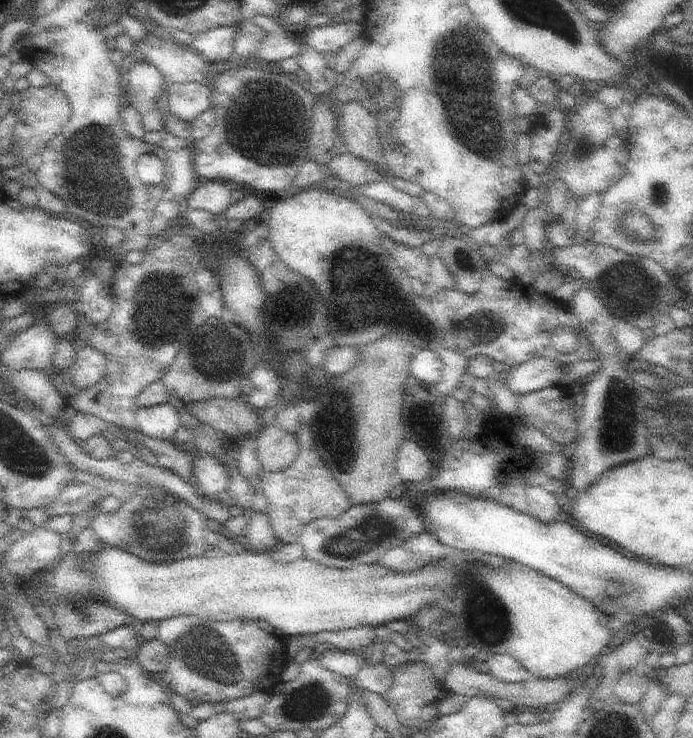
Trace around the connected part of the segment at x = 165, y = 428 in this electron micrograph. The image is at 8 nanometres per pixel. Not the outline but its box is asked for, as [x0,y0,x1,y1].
[135,403,181,441]

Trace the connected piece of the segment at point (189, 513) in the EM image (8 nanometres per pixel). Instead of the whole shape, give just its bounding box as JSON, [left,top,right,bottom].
[90,485,245,563]

